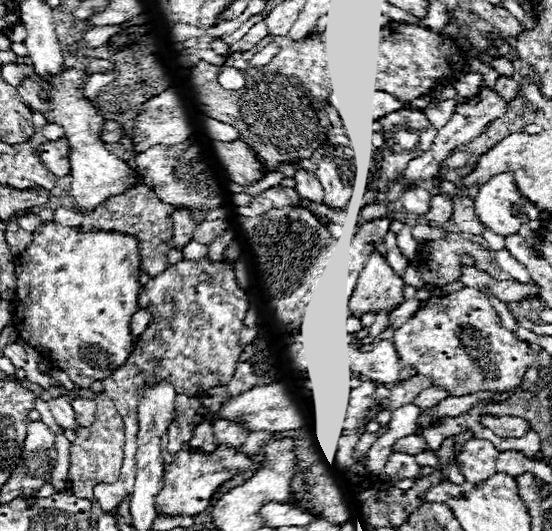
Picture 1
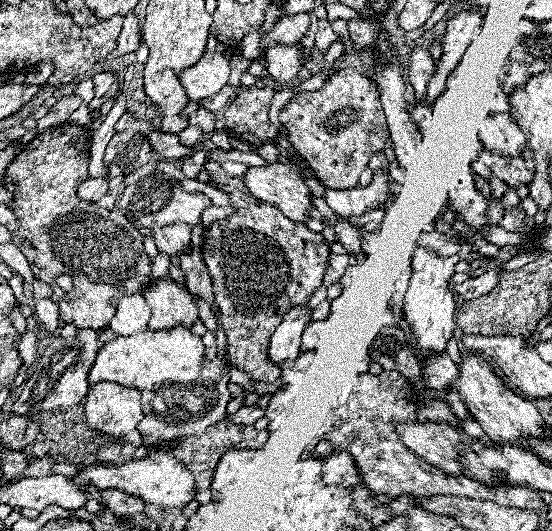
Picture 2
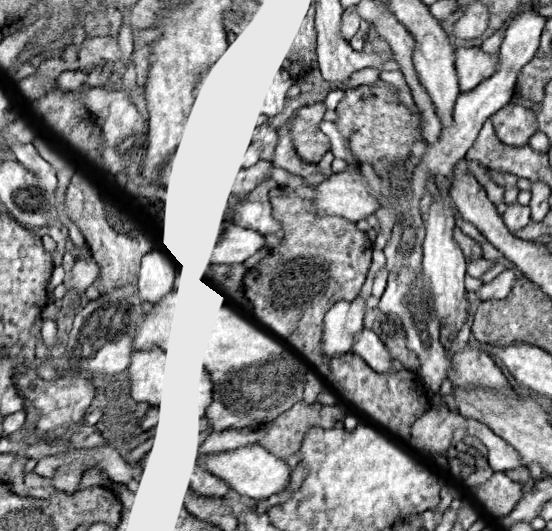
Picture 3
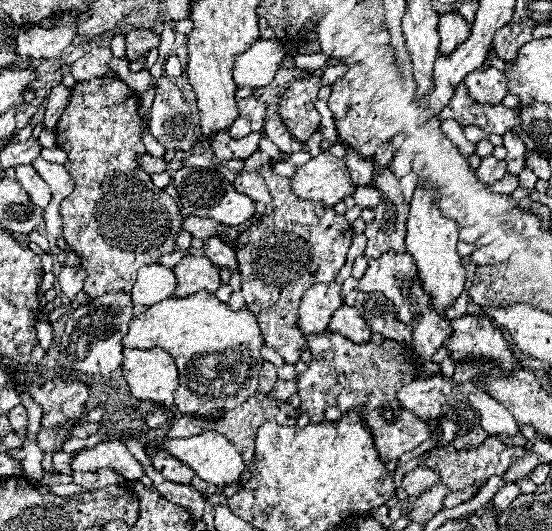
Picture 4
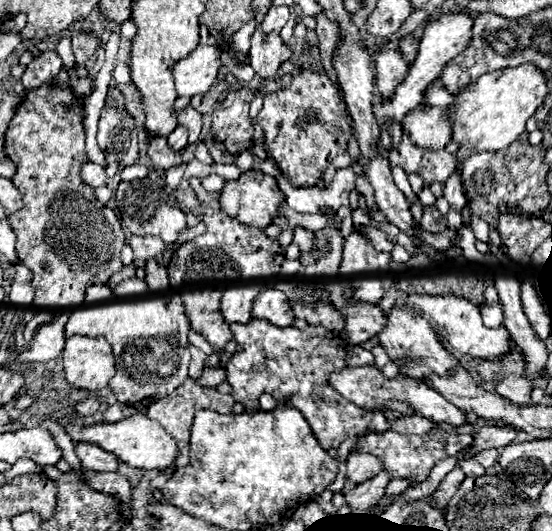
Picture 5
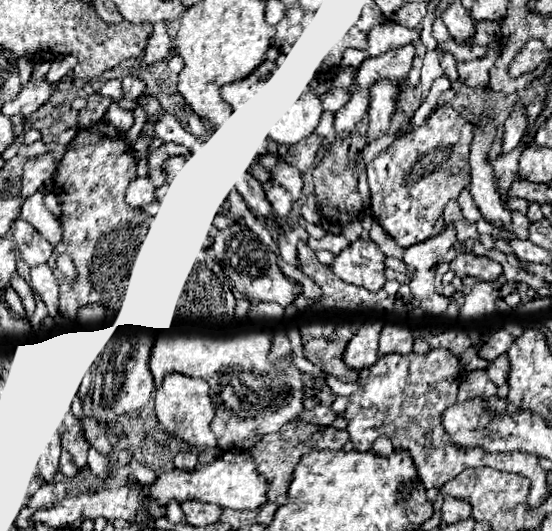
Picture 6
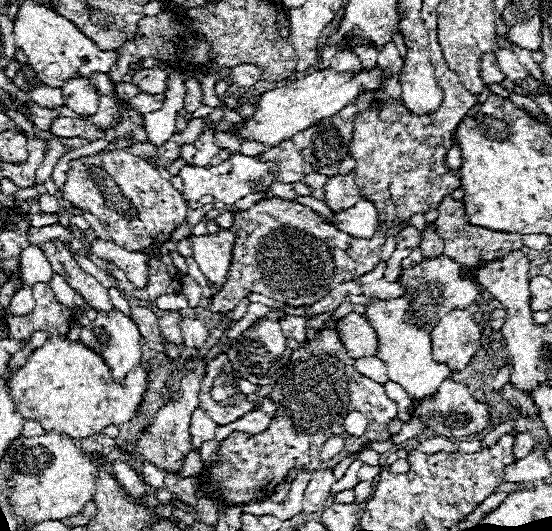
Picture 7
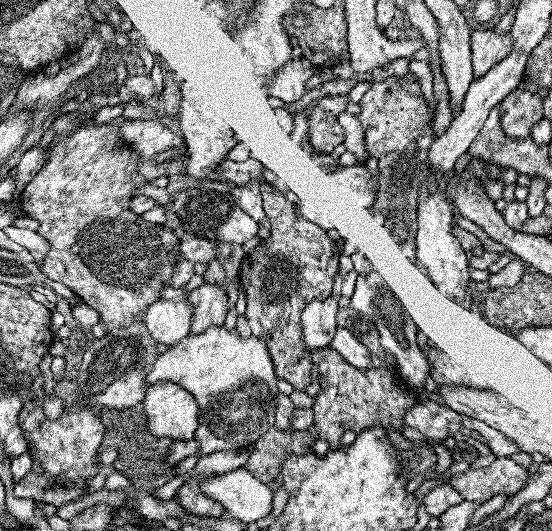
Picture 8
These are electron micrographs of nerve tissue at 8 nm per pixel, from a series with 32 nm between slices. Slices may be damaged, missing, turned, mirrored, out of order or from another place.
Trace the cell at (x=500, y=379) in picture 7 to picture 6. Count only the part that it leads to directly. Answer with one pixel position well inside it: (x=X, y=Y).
(x=142, y=475)

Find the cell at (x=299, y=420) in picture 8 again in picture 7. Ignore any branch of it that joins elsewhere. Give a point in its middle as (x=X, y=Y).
(x=432, y=246)

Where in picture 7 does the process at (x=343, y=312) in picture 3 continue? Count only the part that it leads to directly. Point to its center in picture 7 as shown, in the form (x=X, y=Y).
(x=363, y=219)

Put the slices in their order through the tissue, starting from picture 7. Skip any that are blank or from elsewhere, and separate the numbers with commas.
7, 1, 6, 2, 5, 4, 3, 8

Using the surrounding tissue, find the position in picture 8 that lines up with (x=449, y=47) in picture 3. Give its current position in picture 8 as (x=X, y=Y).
(x=467, y=32)

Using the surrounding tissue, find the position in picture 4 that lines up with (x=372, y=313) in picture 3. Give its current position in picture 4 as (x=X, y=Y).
(x=352, y=293)

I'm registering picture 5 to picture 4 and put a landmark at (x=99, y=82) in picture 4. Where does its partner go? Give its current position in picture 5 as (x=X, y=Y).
(x=49, y=86)

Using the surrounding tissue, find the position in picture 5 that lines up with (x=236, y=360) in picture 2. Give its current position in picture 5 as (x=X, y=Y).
(x=190, y=315)

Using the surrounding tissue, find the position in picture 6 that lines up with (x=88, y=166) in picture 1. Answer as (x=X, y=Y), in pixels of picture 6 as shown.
(x=214, y=488)

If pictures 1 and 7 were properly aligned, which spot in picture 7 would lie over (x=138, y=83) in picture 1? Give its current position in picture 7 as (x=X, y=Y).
(x=481, y=372)

